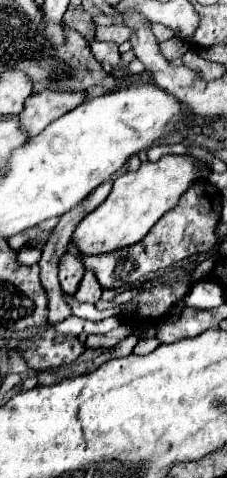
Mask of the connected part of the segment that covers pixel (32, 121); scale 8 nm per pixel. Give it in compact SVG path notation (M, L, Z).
M44 89L40 93L32 93L26 99L26 105L20 113L22 131L30 137L38 135L46 125L50 125L54 119L62 117L64 113L72 111L76 105L84 101L84 93L70 93L70 91L50 91Z

